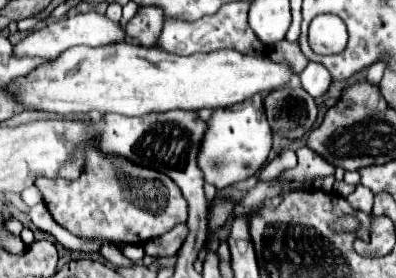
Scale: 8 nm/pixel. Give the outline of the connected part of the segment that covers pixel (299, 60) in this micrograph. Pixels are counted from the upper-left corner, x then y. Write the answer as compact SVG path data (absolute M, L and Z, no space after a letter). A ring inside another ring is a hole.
M287 39L275 43L275 45L271 47L269 57L271 57L273 61L277 61L277 63L283 61L283 63L291 65L291 71L295 71L295 73L301 73L301 71L307 67L307 63L309 63L309 61L305 59L305 55L301 53L299 43L289 43Z

